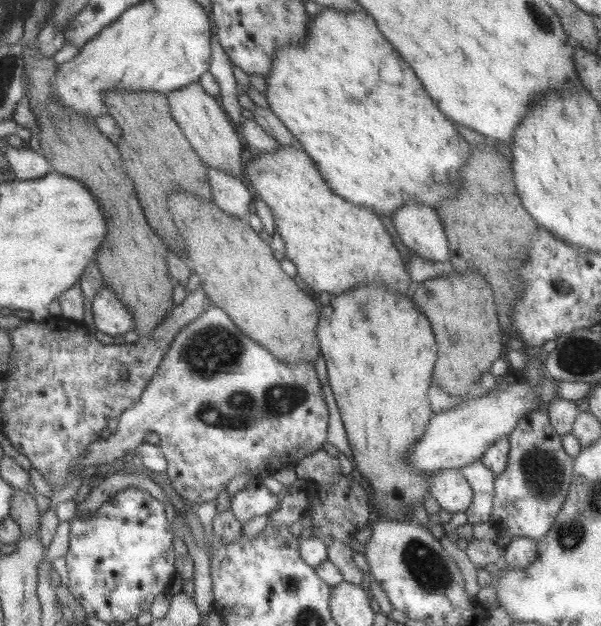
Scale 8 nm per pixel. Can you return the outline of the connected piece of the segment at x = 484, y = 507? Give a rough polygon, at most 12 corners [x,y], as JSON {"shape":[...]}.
{"shape":[[477,460],[459,468],[471,488],[470,525],[492,514],[495,475]]}

